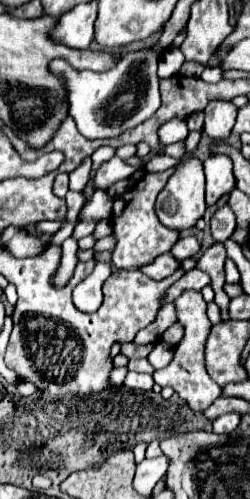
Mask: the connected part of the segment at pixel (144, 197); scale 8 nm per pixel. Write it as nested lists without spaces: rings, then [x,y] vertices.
[[[174,170],[158,172],[158,174],[144,174],[142,180],[122,196],[114,200],[114,210],[112,210],[112,236],[116,238],[116,246],[112,250],[112,266],[114,268],[140,268],[148,262],[152,262],[156,256],[168,252],[174,242],[178,240],[180,232],[172,232],[172,228],[166,228],[156,212],[154,212],[154,202],[158,192],[164,188],[166,180],[170,178]]]

